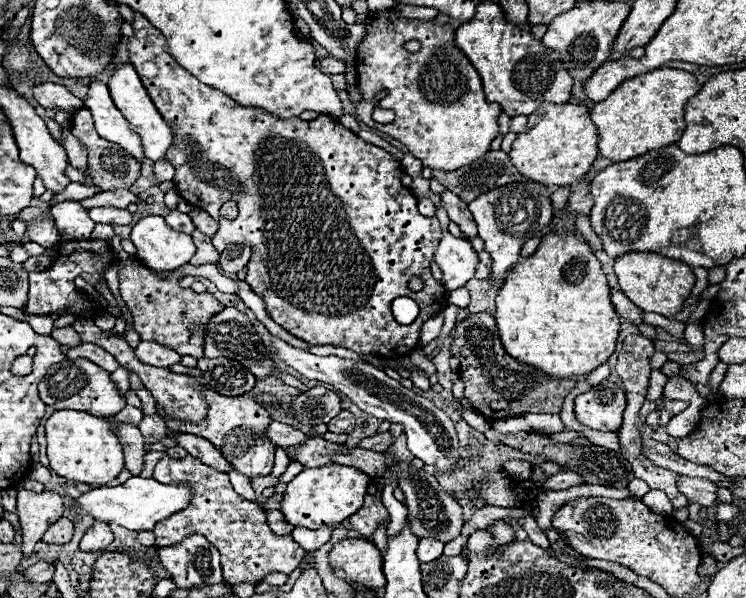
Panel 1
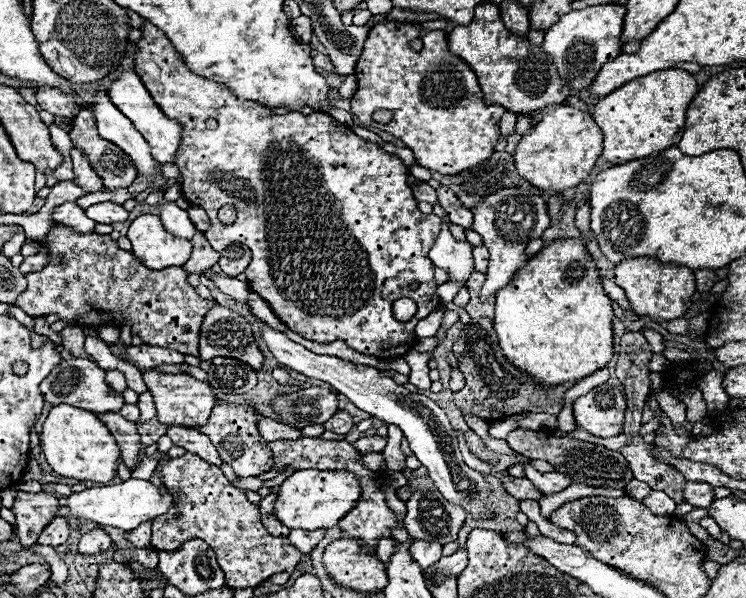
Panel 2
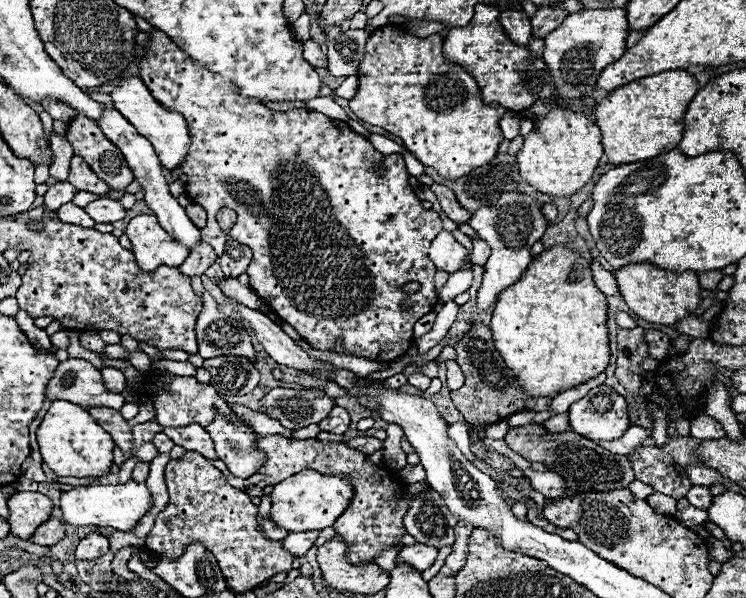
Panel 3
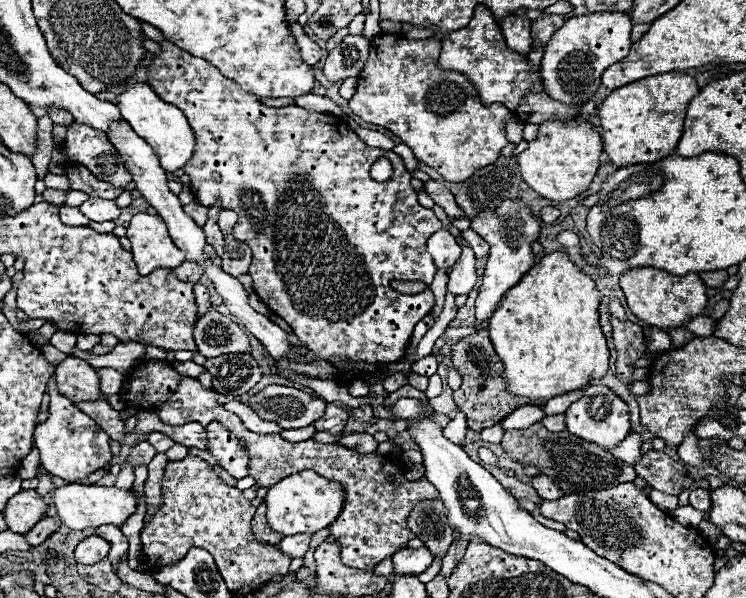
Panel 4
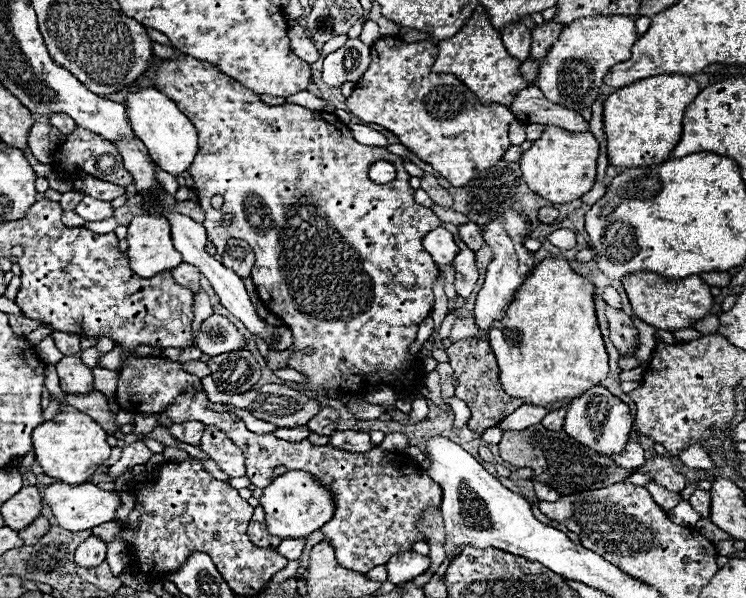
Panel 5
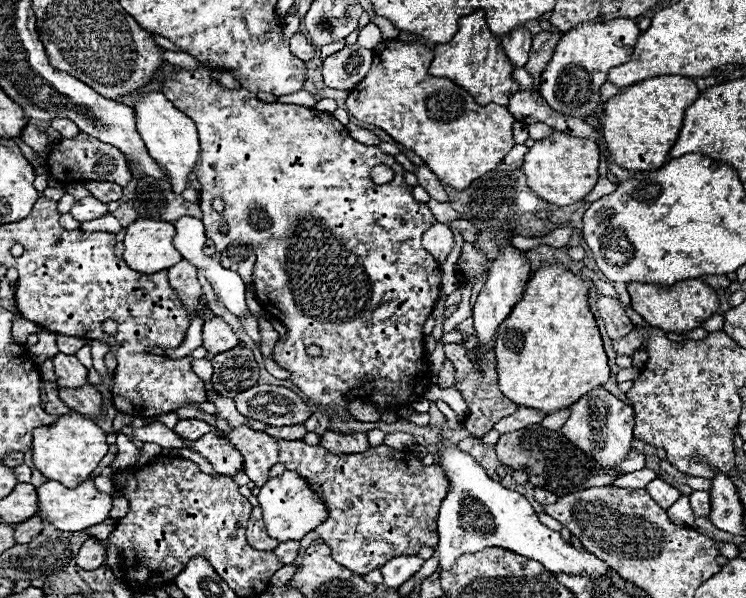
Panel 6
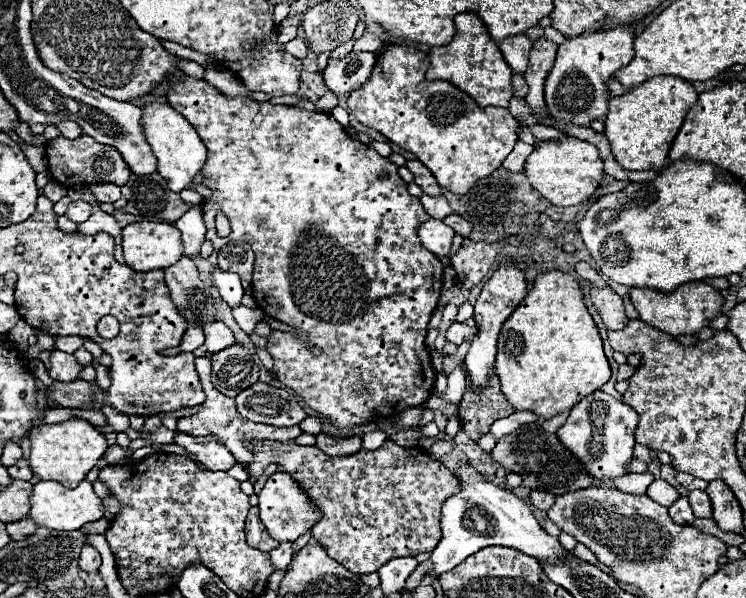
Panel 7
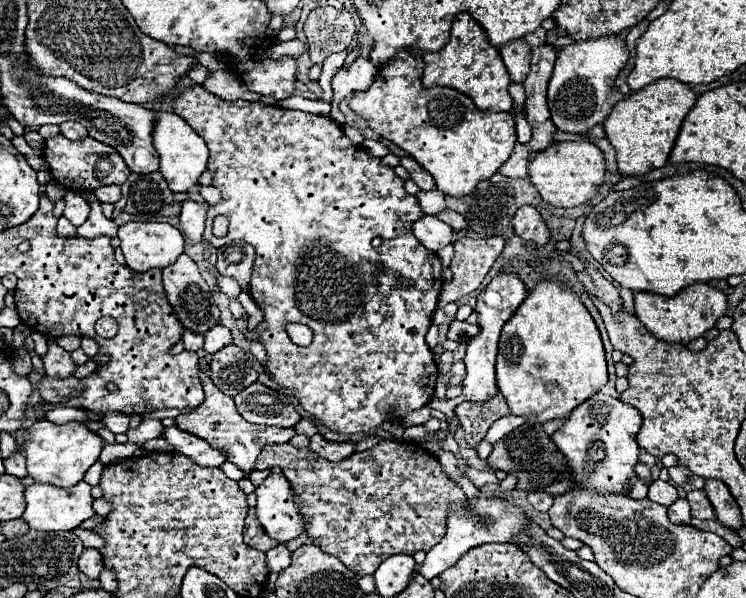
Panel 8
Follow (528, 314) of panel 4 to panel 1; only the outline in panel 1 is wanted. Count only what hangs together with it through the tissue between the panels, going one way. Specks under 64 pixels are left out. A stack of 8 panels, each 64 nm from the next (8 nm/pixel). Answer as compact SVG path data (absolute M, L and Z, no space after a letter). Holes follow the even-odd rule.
M552 232L540 240L536 252L522 258L516 268L508 272L506 282L496 296L494 316L506 352L556 378L580 376L606 362L616 348L620 332L620 318L610 300L610 286L602 264L578 232Z

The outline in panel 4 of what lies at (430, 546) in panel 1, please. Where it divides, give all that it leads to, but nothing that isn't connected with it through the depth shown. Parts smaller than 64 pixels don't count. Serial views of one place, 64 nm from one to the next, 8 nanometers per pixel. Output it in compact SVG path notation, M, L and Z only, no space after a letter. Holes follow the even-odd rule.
M424 546L424 548L402 548L392 556L394 562L394 574L402 576L402 574L412 574L418 576L422 574L430 564L432 564L432 552Z

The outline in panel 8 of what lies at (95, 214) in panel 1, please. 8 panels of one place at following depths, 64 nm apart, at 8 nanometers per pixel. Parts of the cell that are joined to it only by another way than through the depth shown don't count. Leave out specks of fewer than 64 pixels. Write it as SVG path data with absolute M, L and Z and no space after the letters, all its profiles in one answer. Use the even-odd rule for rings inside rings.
M68 190L66 198L66 208L64 208L64 218L68 218L72 224L82 226L90 214L90 206L86 200L82 200L76 192Z

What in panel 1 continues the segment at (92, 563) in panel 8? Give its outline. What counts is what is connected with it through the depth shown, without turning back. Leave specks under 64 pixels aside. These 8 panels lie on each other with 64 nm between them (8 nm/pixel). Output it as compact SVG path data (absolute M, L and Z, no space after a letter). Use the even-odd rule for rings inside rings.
M94 520L90 530L82 536L80 540L80 550L84 552L96 552L96 550L106 550L110 542L114 540L114 534L106 522Z

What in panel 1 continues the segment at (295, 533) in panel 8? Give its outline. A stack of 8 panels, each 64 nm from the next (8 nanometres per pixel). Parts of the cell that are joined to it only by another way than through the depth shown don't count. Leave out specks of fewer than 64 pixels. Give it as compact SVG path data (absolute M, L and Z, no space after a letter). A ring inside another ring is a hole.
M328 464L320 468L306 468L298 476L294 476L292 482L288 482L280 510L288 524L292 526L304 528L320 528L324 524L336 526L350 518L364 504L368 482L370 478L354 466Z

